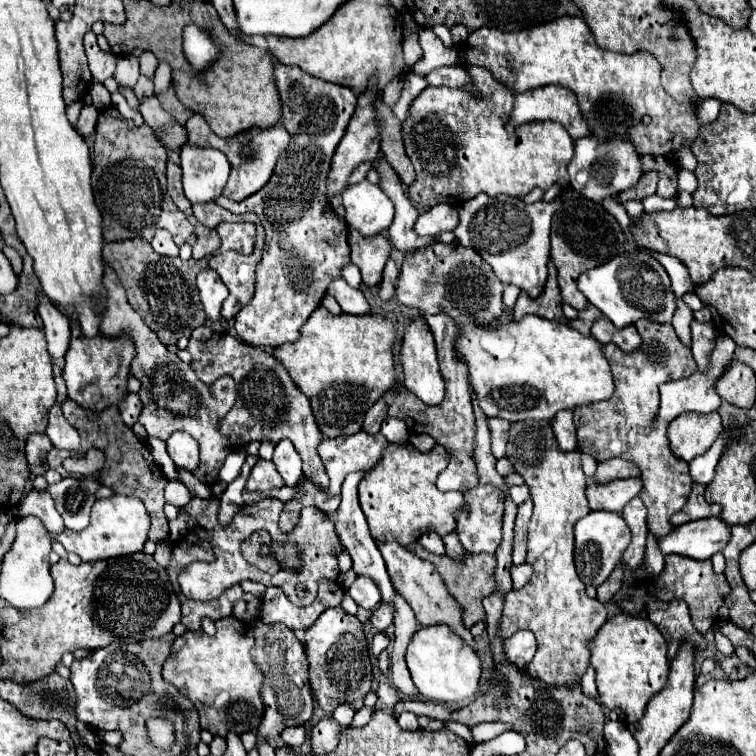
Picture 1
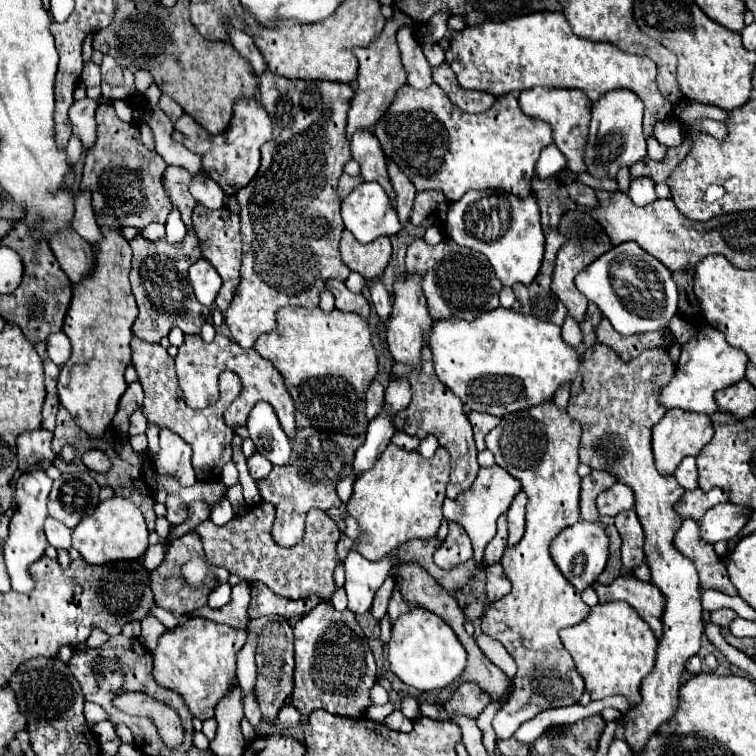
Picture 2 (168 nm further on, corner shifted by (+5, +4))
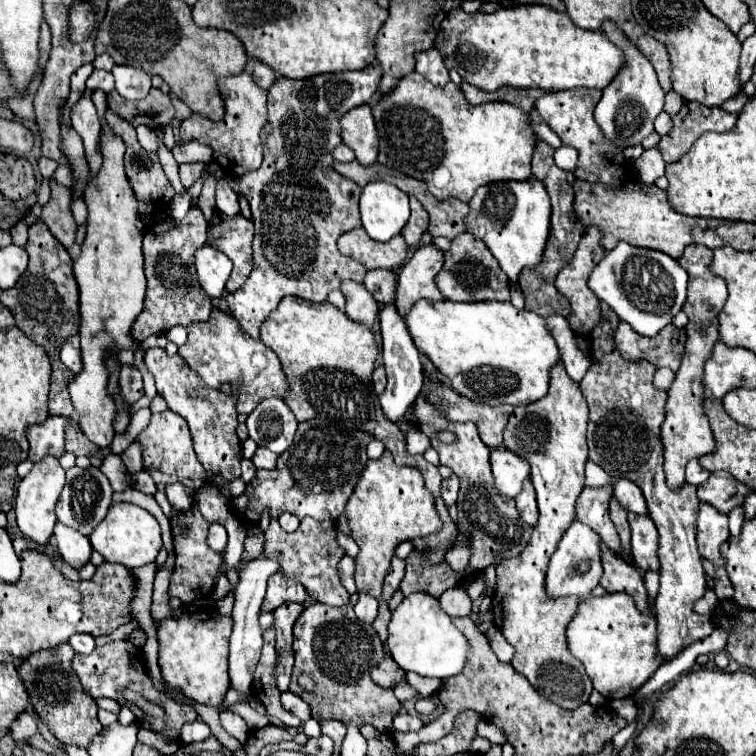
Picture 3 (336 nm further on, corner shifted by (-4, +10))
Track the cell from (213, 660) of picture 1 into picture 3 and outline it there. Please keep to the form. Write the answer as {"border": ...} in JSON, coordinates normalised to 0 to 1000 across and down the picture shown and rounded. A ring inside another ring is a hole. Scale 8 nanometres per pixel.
{"border":[[[284,807],[253,810],[239,817],[218,817],[208,828],[210,847],[210,884],[216,902],[226,910],[239,913],[250,923],[274,934],[292,934],[295,921],[303,910],[300,868],[303,868],[303,839],[308,823],[303,815],[292,815]]]}

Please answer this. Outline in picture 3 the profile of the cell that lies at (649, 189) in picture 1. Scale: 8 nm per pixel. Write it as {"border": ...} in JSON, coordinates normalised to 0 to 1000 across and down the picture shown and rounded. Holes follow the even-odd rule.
{"border":[[[906,135],[901,148],[890,156],[890,169],[874,183],[872,198],[880,214],[898,212],[930,175],[964,175],[975,161],[975,151],[956,143],[935,143],[922,135]]]}

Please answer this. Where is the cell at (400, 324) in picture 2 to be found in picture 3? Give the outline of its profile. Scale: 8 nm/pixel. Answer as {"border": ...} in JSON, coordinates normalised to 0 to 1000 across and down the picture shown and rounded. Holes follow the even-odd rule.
{"border":[[[575,323],[557,325],[546,341],[530,354],[522,407],[528,415],[538,415],[549,397],[586,397],[575,376],[575,365],[586,352],[586,333]]]}

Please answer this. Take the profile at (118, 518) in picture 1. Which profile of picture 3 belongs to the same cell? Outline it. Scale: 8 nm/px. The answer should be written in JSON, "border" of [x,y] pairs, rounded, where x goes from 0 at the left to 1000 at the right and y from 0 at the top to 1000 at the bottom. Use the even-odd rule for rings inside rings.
{"border":[[[149,667],[139,688],[131,690],[131,696],[123,701],[118,714],[120,714],[123,728],[128,728],[139,738],[139,743],[163,746],[171,754],[205,743],[216,722],[210,690],[194,675],[176,667]]]}

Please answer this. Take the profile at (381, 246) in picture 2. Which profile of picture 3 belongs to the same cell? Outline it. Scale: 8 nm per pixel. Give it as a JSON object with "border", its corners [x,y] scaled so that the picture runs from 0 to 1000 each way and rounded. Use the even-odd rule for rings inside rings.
{"border":[[[478,299],[451,310],[446,317],[446,328],[451,336],[478,347],[485,357],[488,354],[525,357],[528,352],[533,352],[538,341],[538,323],[530,310],[517,315],[512,323],[504,323],[491,317]]]}

